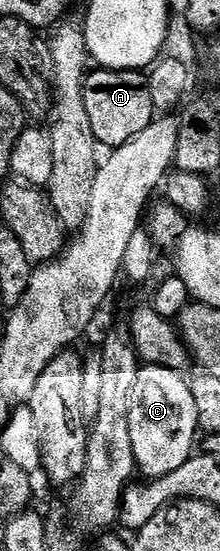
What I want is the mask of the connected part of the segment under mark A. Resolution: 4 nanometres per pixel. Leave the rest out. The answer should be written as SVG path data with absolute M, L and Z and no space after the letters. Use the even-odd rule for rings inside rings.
M97 68L86 73L81 83L81 103L87 112L87 120L91 124L91 132L98 143L108 148L116 148L127 144L143 128L153 122L155 109L151 94L146 86L146 75L136 70L107 70Z

